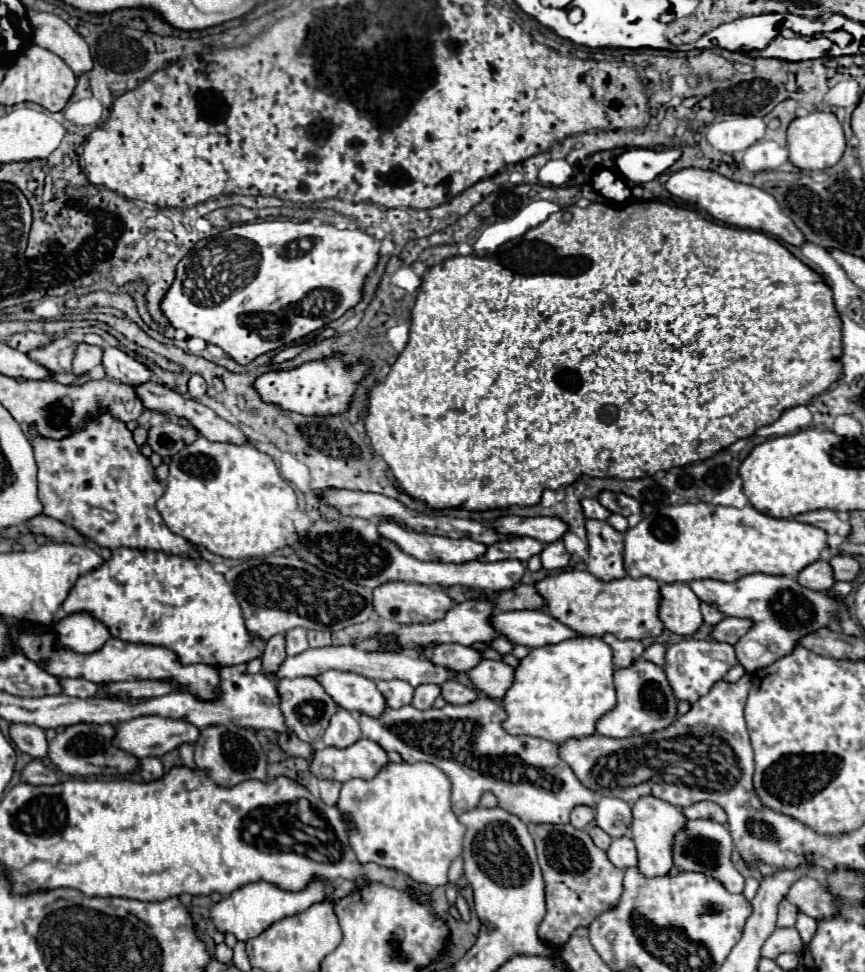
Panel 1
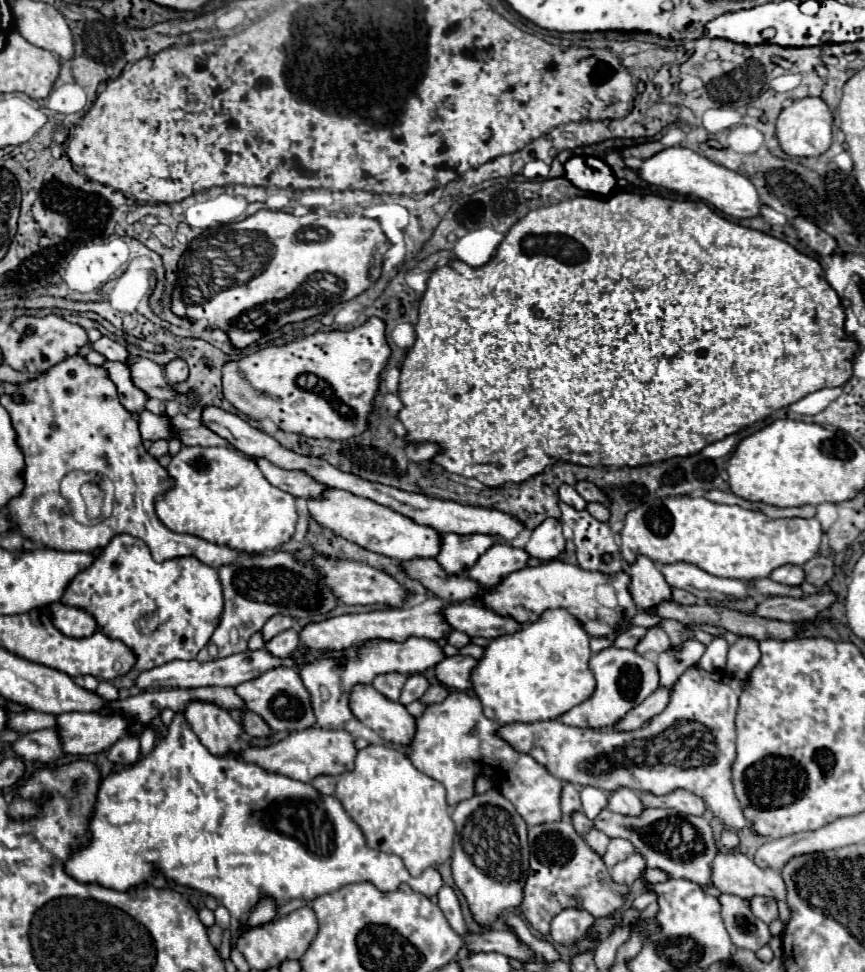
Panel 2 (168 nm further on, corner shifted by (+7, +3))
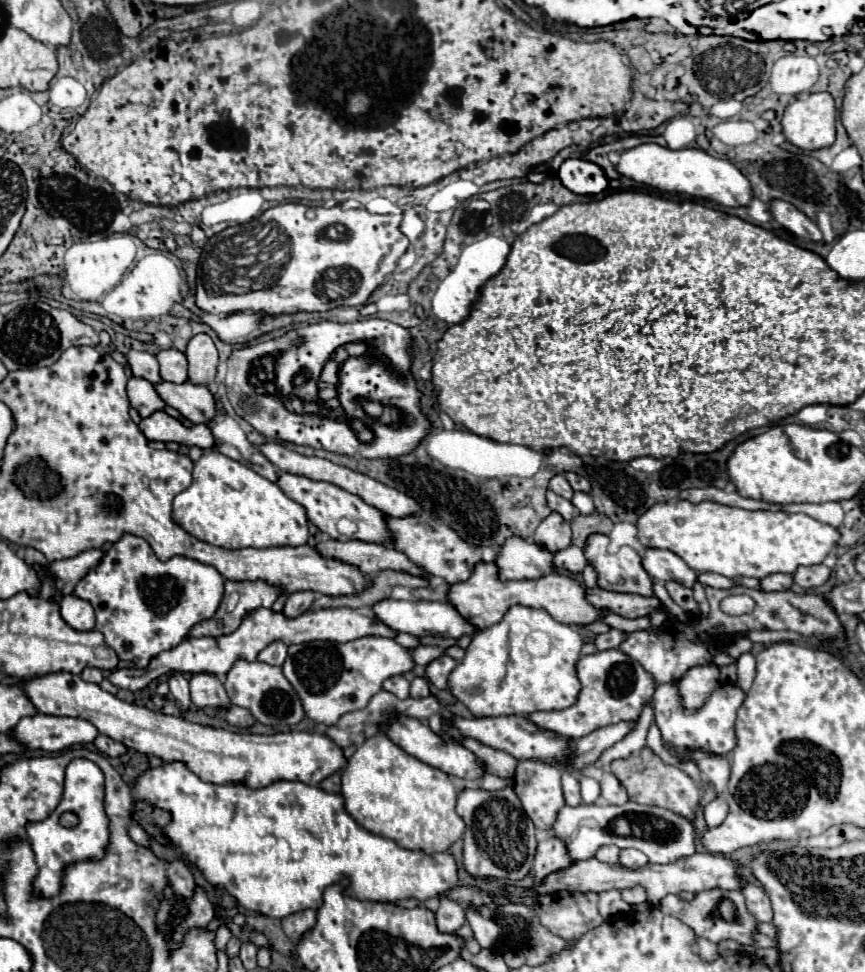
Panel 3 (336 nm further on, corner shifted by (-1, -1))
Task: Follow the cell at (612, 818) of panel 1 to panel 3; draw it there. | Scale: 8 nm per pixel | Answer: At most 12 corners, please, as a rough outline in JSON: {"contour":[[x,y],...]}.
{"contour":[[594,778],[580,780],[582,802],[592,804],[600,796]]}

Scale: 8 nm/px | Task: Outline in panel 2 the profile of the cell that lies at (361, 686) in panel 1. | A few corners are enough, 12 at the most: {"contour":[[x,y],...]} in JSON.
{"contour":[[370,684],[352,688],[350,710],[388,744],[408,746],[414,716]]}

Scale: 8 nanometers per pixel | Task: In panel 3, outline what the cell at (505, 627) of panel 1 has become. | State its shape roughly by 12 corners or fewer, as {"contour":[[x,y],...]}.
{"contour":[[378,600],[394,632],[460,638],[470,626],[446,602]]}

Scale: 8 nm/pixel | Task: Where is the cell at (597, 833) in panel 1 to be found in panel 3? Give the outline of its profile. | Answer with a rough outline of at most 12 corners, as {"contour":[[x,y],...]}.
{"contour":[[602,846],[596,858],[606,864],[616,864],[620,850]]}

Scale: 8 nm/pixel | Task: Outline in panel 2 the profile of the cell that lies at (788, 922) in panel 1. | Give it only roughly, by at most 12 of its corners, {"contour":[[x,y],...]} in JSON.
{"contour":[[766,896],[750,898],[754,916],[770,924],[776,920],[778,904]]}

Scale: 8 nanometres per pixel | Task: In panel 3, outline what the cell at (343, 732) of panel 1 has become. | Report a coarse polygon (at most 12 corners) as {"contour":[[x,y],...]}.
{"contour":[[392,638],[288,646],[282,672],[332,726],[414,668]]}

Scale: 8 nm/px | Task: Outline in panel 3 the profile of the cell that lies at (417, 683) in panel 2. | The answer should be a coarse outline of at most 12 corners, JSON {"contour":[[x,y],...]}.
{"contour":[[414,678],[410,684],[412,698],[430,694],[426,678]]}

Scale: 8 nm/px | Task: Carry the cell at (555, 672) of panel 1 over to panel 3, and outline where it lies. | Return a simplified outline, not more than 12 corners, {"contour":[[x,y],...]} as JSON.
{"contour":[[510,606],[448,690],[472,716],[576,702],[582,638]]}

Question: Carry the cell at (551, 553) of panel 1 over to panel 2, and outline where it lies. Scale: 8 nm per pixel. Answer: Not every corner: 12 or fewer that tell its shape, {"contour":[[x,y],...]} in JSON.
{"contour":[[548,518],[524,550],[550,562],[564,552],[562,524]]}

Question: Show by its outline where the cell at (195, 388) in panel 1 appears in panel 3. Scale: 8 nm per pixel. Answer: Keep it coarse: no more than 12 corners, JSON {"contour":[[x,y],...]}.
{"contour":[[176,348],[160,350],[156,360],[164,380],[188,380],[188,362]]}

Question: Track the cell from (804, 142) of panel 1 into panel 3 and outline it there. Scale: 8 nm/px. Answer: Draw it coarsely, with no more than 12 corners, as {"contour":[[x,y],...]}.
{"contour":[[828,92],[786,106],[782,132],[802,150],[834,144],[836,106]]}

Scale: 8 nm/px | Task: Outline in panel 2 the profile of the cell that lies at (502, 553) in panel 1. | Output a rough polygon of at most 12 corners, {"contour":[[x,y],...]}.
{"contour":[[442,534],[436,560],[462,574],[494,544],[488,534]]}

